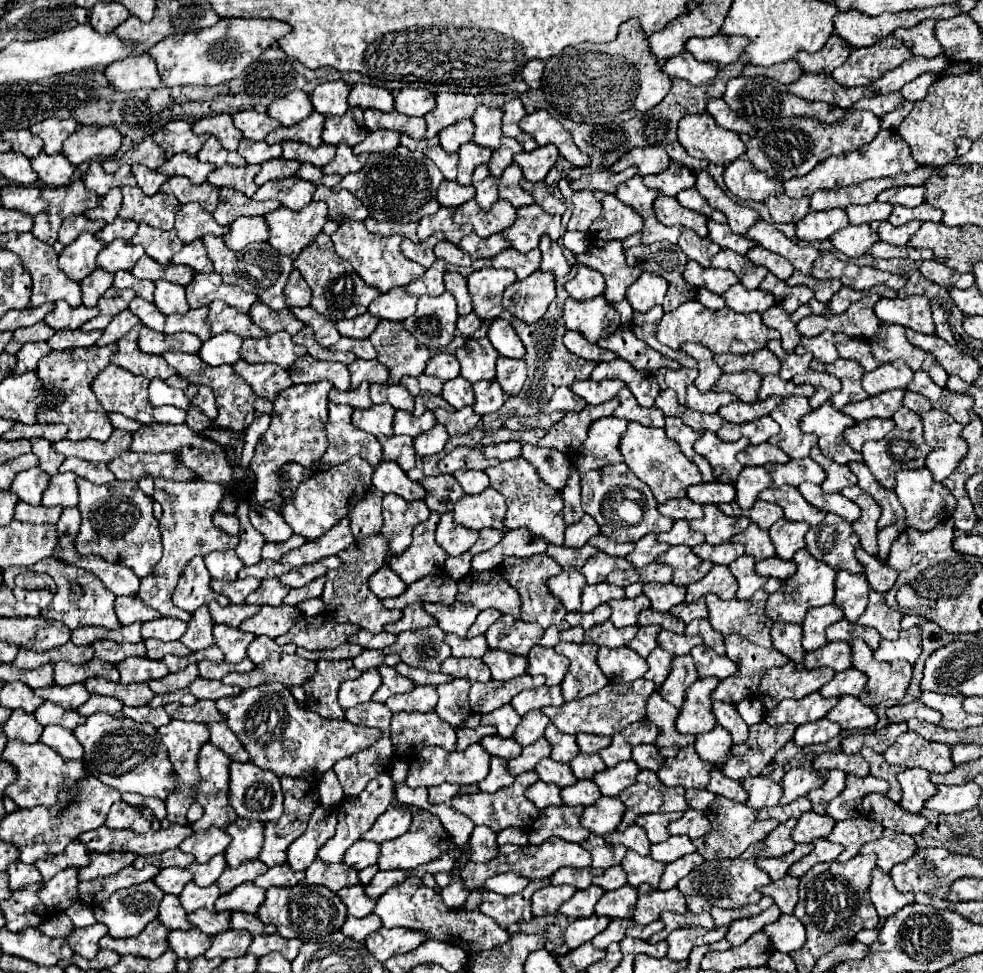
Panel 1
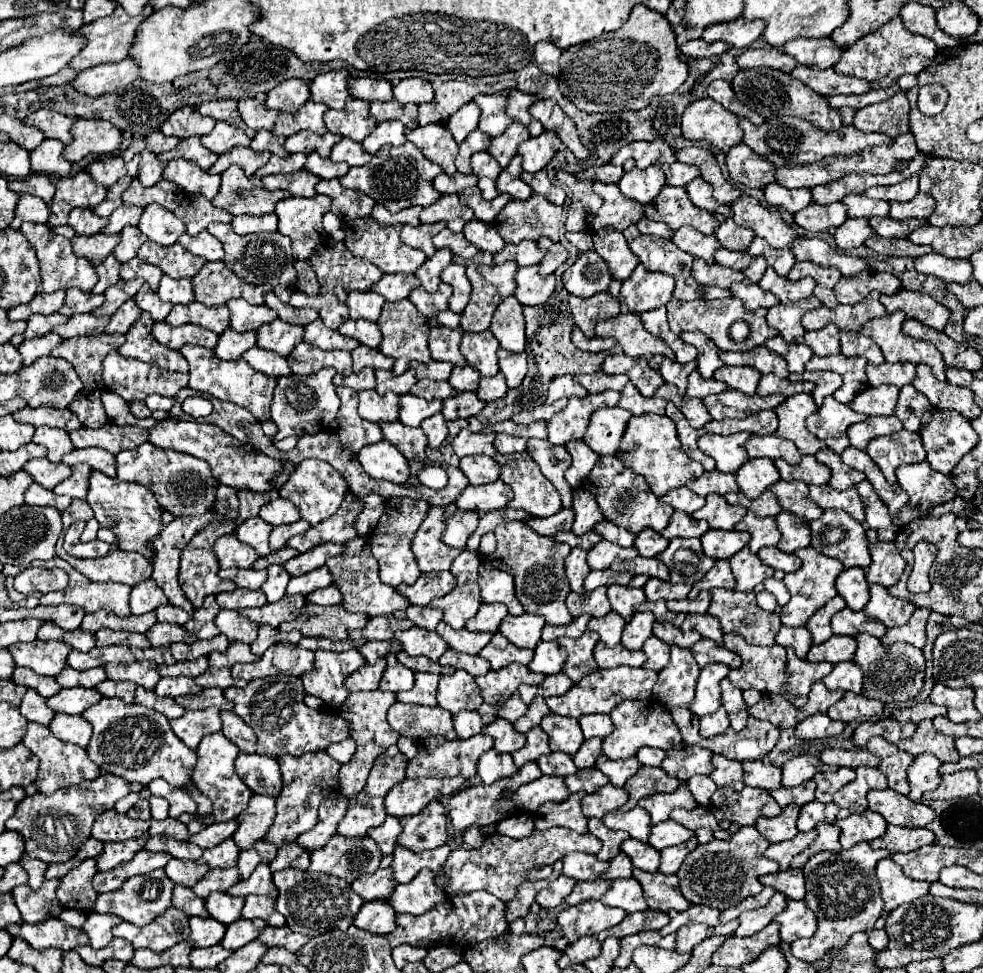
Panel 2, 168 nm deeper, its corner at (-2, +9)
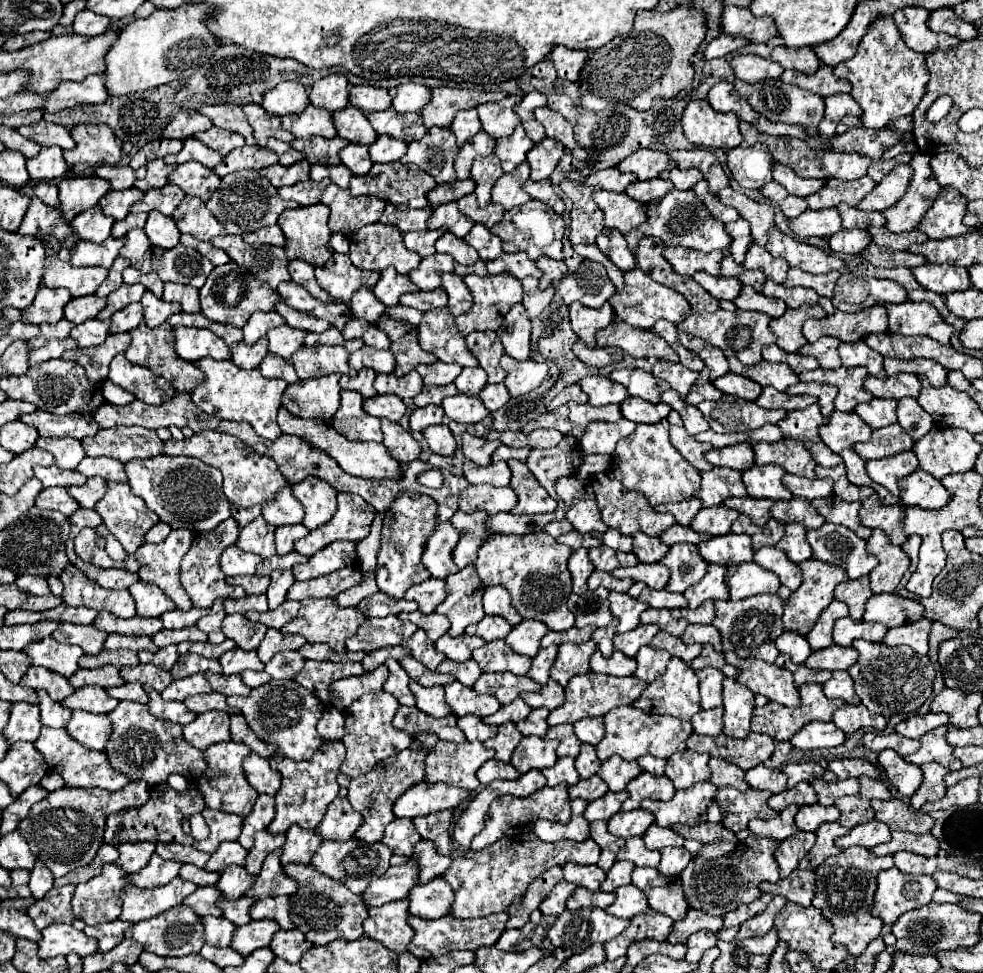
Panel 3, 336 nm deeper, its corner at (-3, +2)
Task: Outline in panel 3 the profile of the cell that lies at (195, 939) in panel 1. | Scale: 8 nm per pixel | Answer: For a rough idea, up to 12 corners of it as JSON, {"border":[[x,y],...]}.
{"border":[[205,916],[205,942],[229,946],[235,924]]}

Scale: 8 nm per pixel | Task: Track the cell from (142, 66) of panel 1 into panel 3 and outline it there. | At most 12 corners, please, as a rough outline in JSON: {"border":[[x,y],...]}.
{"border":[[101,74],[59,82],[41,110],[55,114],[77,104],[99,104],[109,94]]}

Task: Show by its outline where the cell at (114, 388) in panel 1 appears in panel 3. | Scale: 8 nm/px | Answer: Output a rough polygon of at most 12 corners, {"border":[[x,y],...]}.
{"border":[[125,354],[109,364],[109,380],[137,400],[159,404],[177,392],[165,378],[131,364]]}

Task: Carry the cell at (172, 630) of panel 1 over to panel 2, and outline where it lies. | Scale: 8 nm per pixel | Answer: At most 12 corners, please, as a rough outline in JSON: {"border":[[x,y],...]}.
{"border":[[162,605],[156,619],[162,623],[184,625],[190,619],[180,607]]}

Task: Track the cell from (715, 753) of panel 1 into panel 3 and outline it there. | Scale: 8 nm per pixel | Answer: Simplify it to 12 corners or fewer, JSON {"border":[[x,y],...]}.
{"border":[[723,708],[699,710],[693,718],[695,734],[719,736]]}

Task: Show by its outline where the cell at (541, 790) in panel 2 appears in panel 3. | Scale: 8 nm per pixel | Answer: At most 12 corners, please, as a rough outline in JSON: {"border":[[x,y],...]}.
{"border":[[569,786],[491,802],[471,848],[531,832],[539,818],[569,822]]}

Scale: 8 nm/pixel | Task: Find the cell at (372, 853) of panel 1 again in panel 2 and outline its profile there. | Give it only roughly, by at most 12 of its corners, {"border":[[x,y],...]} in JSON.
{"border":[[386,817],[380,827],[372,827],[382,855],[392,855],[402,825],[396,817]]}

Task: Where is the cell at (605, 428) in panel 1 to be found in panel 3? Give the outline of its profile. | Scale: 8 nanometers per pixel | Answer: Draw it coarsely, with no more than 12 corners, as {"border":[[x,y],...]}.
{"border":[[591,422],[579,444],[585,454],[613,454],[635,422]]}

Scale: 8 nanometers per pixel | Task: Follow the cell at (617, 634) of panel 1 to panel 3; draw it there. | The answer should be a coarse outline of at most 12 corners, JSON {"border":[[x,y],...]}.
{"border":[[615,618],[607,628],[597,628],[591,640],[601,654],[609,658],[613,654]]}

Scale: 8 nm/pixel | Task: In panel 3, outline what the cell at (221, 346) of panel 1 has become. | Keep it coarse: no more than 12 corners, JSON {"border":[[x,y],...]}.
{"border":[[267,340],[253,346],[237,342],[231,360],[243,370],[257,368],[267,356]]}

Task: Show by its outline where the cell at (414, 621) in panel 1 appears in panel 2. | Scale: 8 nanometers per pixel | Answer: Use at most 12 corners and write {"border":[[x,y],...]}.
{"border":[[410,605],[394,613],[418,627],[436,629],[442,611],[434,607]]}

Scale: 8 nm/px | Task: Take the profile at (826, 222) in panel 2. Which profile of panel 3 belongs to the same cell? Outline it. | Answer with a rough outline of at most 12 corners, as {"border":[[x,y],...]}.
{"border":[[837,208],[789,220],[799,238],[829,238],[843,226]]}

